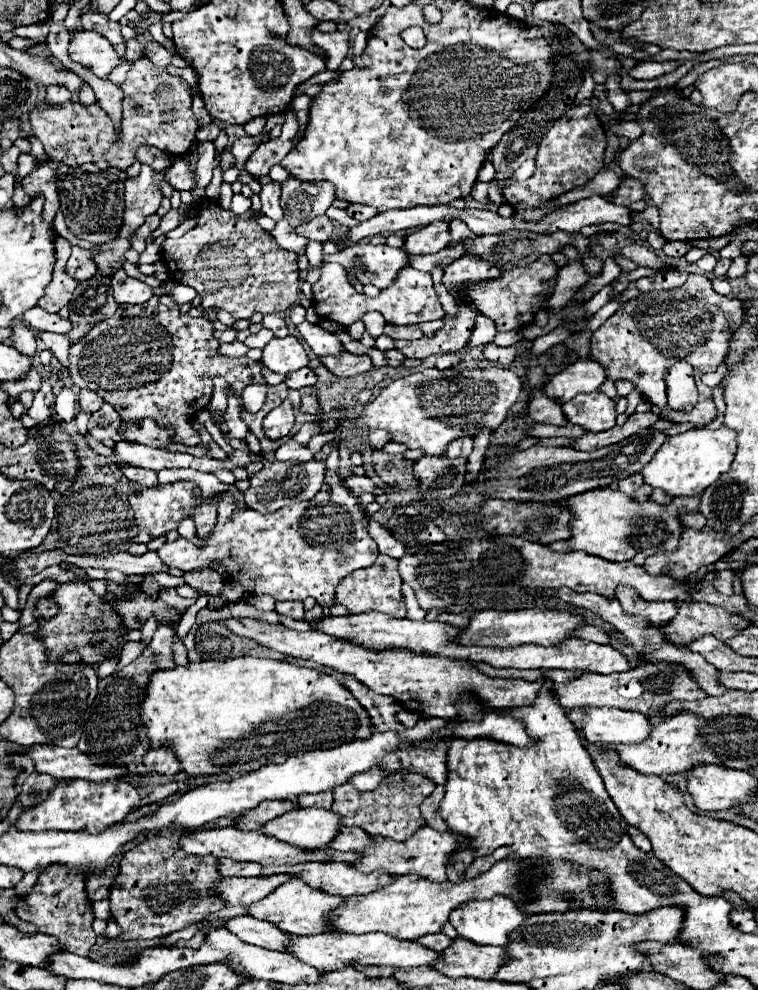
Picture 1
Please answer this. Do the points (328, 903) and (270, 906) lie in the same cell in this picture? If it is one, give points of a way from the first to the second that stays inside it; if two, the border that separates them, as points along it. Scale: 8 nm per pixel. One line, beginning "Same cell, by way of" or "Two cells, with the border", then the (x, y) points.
Same cell, by way of (299, 913)

